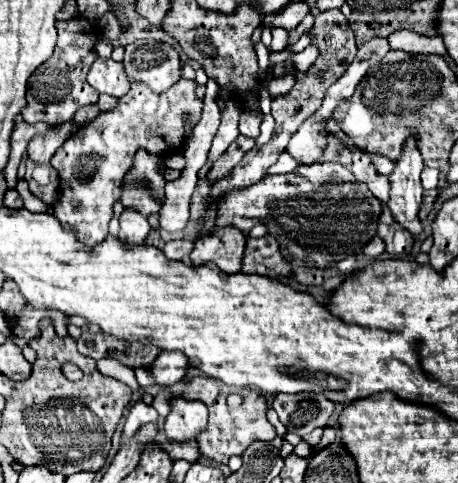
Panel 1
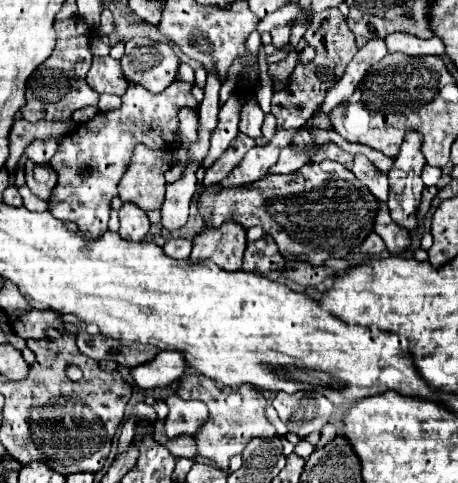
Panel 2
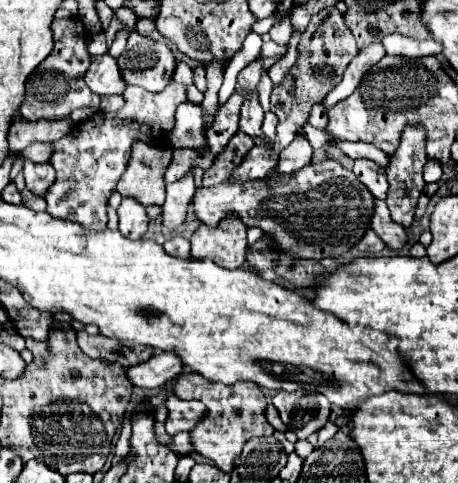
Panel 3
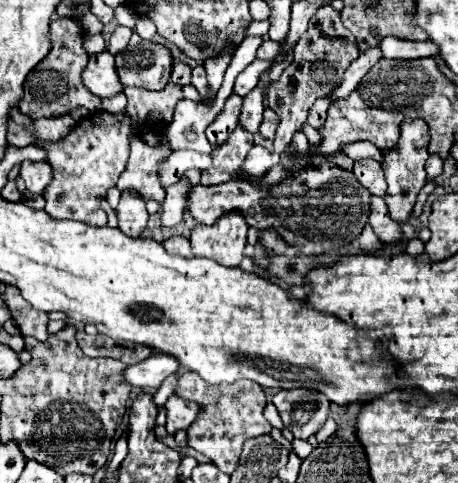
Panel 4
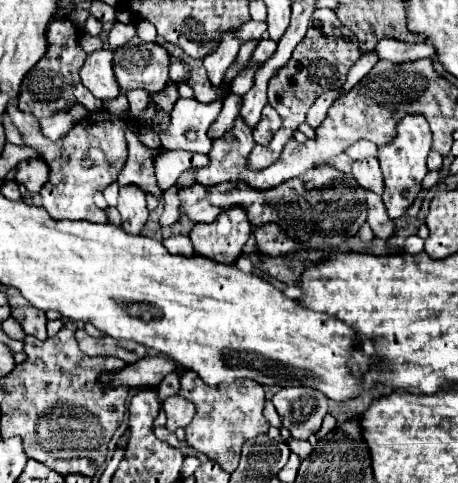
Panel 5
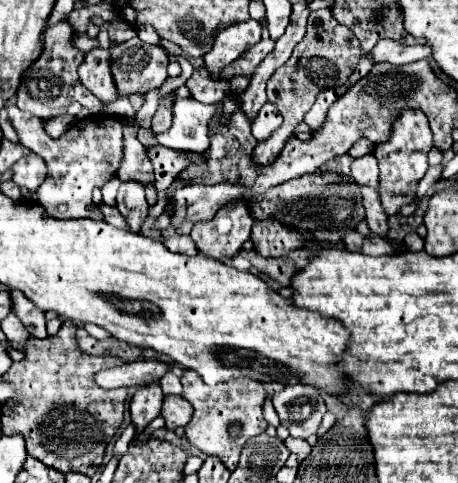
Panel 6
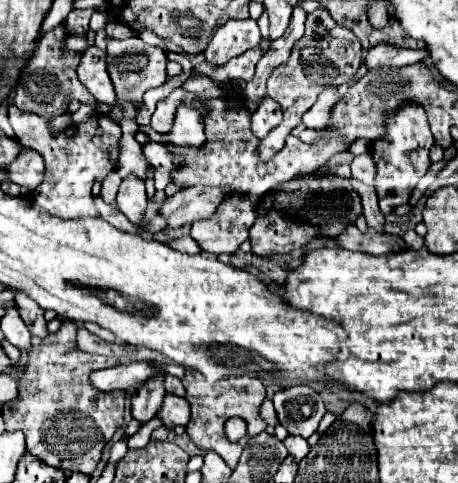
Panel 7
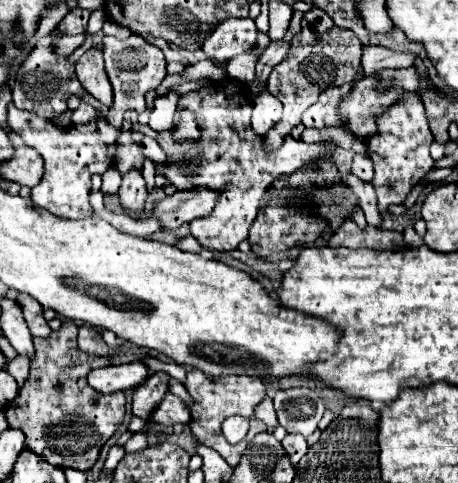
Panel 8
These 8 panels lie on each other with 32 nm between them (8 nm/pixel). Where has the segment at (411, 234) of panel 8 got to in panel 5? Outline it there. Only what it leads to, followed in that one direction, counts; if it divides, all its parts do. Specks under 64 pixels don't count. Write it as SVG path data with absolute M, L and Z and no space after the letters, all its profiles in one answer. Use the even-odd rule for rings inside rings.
M418 235L409 236L405 241L404 250L408 253L418 254L424 250L424 240Z

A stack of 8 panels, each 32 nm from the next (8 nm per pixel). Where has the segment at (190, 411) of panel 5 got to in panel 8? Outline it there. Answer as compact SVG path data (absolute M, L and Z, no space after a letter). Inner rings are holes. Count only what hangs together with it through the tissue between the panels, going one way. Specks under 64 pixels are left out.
M166 392L164 400L160 402L160 408L156 408L156 412L152 414L152 420L164 424L164 426L174 426L174 424L188 424L190 420L190 410L184 404L184 400L180 400L178 396Z

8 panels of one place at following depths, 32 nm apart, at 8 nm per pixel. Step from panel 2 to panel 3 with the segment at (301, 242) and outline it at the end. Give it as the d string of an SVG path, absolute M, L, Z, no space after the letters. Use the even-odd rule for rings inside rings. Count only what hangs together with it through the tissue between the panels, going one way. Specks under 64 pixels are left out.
M334 160L308 164L292 174L256 180L252 184L218 184L198 188L194 194L196 216L206 226L218 226L228 216L240 218L248 228L260 226L276 238L278 250L294 256L320 262L322 258L340 258L370 228L374 214L374 196L364 184Z

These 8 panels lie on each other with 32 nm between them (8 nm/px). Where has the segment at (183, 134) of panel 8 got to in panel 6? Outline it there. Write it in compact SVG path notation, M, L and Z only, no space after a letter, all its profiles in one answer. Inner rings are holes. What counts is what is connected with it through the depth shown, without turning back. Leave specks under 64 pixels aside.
M180 98L172 108L170 130L158 134L156 140L172 150L206 152L210 148L208 124L218 112L216 104L200 104L194 98Z

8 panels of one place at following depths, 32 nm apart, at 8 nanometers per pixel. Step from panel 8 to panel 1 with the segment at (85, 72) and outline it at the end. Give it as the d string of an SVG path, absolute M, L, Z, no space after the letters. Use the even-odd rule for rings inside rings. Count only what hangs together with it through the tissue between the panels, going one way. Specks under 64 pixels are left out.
M96 58L90 72L88 72L88 84L96 88L102 94L122 98L128 88L130 80L124 72L122 62L114 62L112 58Z

